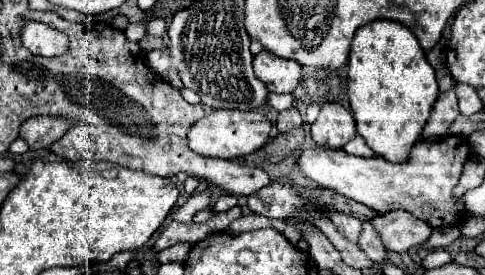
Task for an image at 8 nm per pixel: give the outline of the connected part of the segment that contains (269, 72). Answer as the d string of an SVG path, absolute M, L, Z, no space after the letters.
M260 51L254 57L254 73L272 93L292 93L300 81L302 67L296 61L276 57L268 51Z

